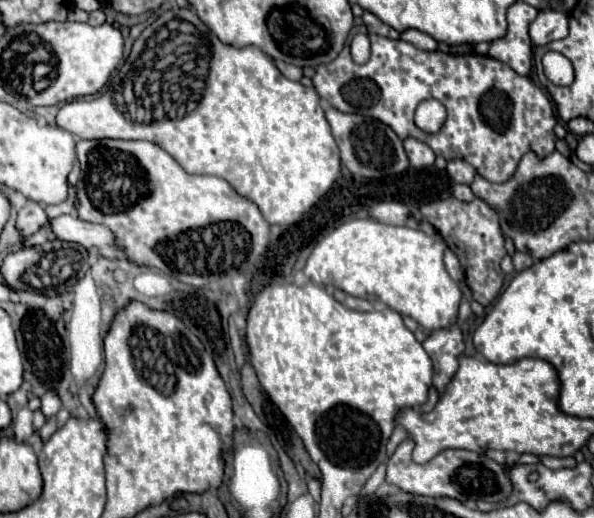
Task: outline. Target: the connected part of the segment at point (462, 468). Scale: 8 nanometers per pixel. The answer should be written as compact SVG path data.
M403 440L395 454L387 462L387 482L417 496L429 496L429 498L453 498L459 502L467 500L485 500L485 502L503 502L511 496L513 484L509 478L509 470L517 464L535 464L539 462L533 454L521 454L513 464L499 464L491 458L487 458L483 452L469 452L469 450L443 450L427 464L415 464L411 460L413 442Z

